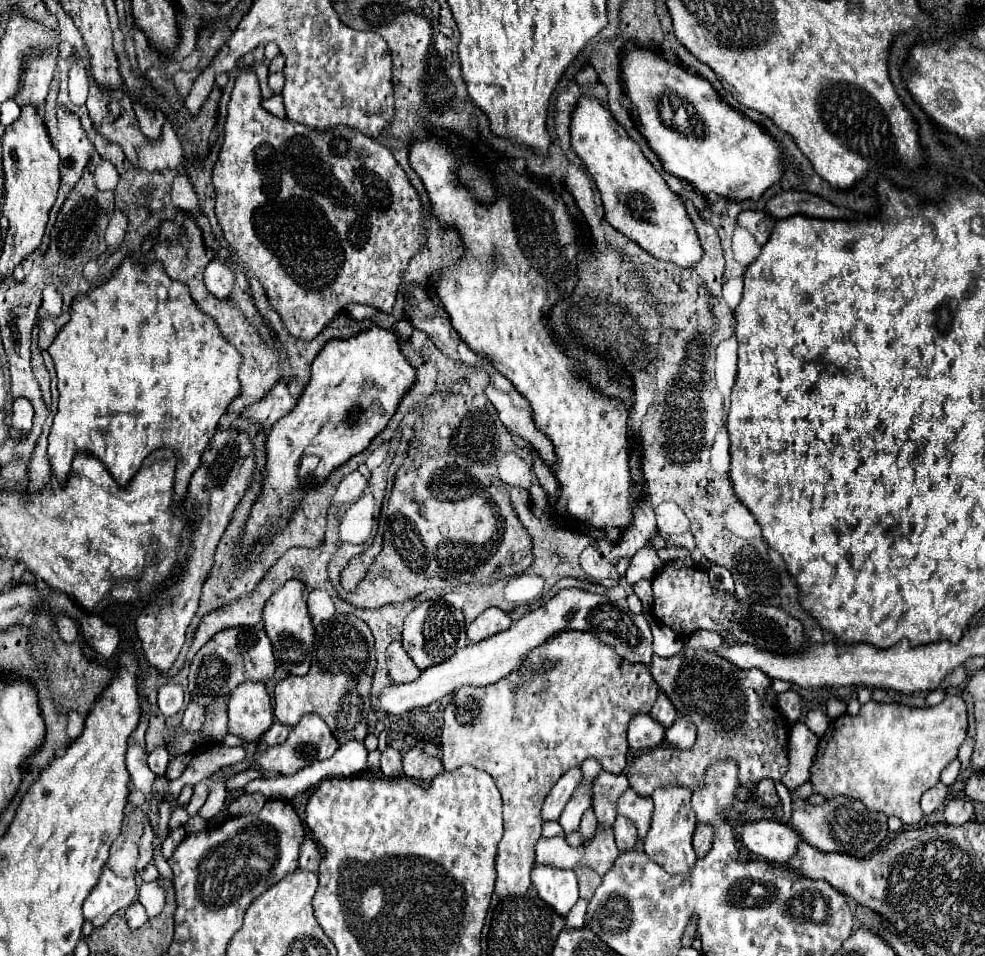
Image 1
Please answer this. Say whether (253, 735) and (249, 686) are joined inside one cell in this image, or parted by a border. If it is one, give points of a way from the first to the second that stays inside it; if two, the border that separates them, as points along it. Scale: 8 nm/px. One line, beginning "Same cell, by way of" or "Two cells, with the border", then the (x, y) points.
Same cell, by way of (239, 713)

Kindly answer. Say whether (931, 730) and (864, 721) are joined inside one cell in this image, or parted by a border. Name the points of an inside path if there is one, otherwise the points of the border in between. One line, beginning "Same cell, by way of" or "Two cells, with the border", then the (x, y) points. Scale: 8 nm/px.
Same cell, by way of (891, 734)

